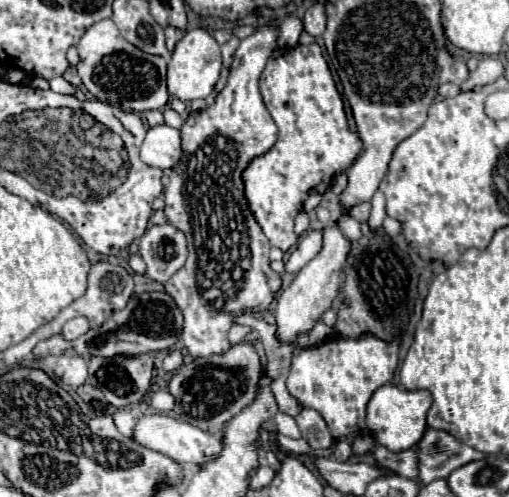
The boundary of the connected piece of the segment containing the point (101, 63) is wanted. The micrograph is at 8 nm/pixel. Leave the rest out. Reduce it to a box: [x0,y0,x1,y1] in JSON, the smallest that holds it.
[78,20,168,112]

